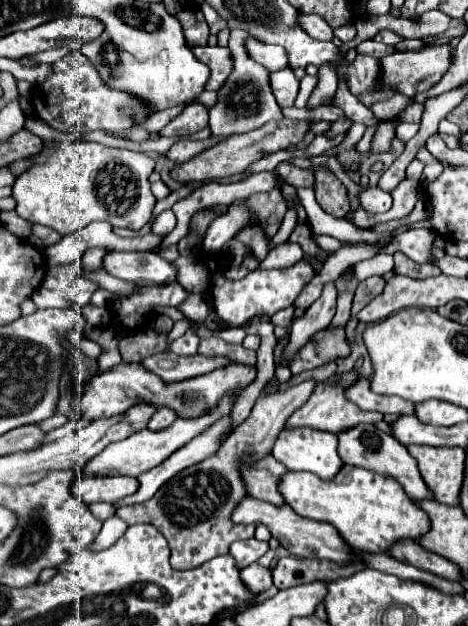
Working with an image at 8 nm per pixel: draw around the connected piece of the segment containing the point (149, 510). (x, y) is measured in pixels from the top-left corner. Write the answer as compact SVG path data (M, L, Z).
M311 378L303 380L295 388L281 388L271 396L259 398L251 416L223 442L217 454L175 474L151 500L117 508L117 516L127 524L153 524L167 538L171 548L171 566L177 570L191 570L215 556L227 554L233 542L251 538L257 528L257 524L231 524L235 504L247 496L247 484L243 484L239 468L251 466L259 456L271 454L271 444L275 444L275 436L283 430L285 420L303 406L305 400L309 400L315 384L317 382Z

